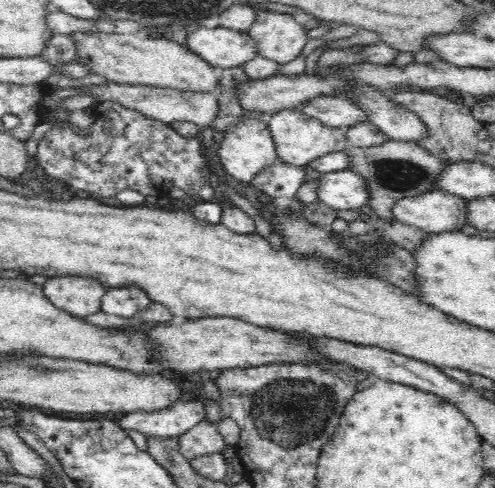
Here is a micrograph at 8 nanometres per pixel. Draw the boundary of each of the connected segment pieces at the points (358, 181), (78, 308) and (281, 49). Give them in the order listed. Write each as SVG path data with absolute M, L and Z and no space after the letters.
M350 168L322 174L317 179L319 181L317 186L318 200L336 211L359 211L371 200L370 191L364 183L364 177Z
M66 275L62 277L48 277L46 284L42 287L46 298L60 310L65 310L75 317L85 317L90 314L96 314L101 308L101 298L104 296L107 288L99 281L84 276Z
M260 10L248 35L256 41L256 55L274 60L280 65L298 58L308 42L304 26L294 19L294 14Z

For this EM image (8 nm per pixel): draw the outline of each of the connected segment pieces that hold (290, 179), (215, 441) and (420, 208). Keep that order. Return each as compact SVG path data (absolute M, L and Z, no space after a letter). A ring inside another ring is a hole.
M278 160L260 170L260 174L256 174L251 183L264 194L265 200L271 201L280 197L294 199L305 182L304 176L305 167L295 167Z
M206 417L202 422L181 434L178 444L180 454L189 460L198 456L222 453L222 449L226 446L217 424L210 423Z
M442 190L430 191L414 197L402 198L396 202L393 207L393 217L428 234L458 232L467 225L468 204L468 201Z

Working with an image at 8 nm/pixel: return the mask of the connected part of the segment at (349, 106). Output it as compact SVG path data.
M342 94L316 96L308 100L301 110L306 116L318 119L325 126L341 130L368 120L364 110Z

